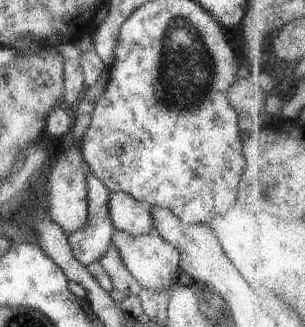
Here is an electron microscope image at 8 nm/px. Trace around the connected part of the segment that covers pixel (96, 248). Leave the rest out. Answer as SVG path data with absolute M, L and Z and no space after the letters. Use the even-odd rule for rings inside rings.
M86 168L86 219L84 225L66 234L73 258L90 268L110 246L113 227L107 212L108 194L105 185Z

